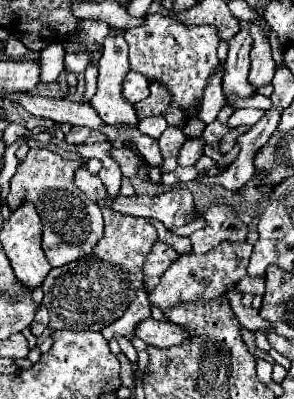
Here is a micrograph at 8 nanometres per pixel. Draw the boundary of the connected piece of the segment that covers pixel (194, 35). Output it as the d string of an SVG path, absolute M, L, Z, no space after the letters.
M150 16L146 24L134 30L126 30L124 38L130 46L130 70L146 76L148 82L160 82L168 88L172 100L168 110L162 114L168 126L184 128L192 110L200 104L204 96L204 88L208 86L208 78L216 70L218 56L216 48L220 38L212 26L196 26L184 28L184 24L176 26L176 20L164 20L164 16Z

